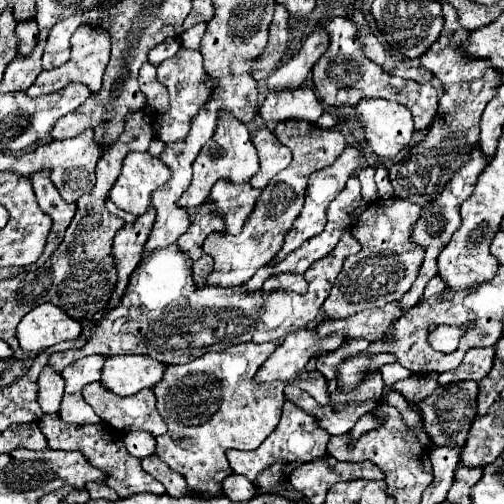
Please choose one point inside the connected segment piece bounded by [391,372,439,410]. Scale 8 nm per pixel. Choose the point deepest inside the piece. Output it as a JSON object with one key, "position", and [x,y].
{"position":[416,388]}

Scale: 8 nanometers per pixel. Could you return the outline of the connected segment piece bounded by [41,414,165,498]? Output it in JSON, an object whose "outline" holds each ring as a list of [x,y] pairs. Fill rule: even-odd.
{"outline":[[[45,414],[43,418],[43,434],[47,438],[49,448],[53,450],[77,450],[81,452],[87,462],[91,466],[95,466],[97,470],[107,474],[107,484],[119,494],[119,498],[129,496],[127,492],[149,492],[149,494],[163,494],[165,488],[161,486],[161,482],[157,482],[153,476],[149,476],[143,468],[141,468],[141,460],[131,456],[125,450],[123,438],[113,432],[113,428],[109,428],[107,424],[85,424],[85,426],[77,426],[77,424],[67,424],[63,422],[57,414]]]}

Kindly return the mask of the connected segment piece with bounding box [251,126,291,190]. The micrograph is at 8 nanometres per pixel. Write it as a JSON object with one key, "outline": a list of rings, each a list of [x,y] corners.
{"outline":[[[261,126],[255,132],[253,144],[259,152],[261,168],[251,178],[251,184],[257,190],[263,190],[275,174],[279,174],[283,168],[287,168],[291,164],[291,150],[287,146],[283,146],[267,126]]]}

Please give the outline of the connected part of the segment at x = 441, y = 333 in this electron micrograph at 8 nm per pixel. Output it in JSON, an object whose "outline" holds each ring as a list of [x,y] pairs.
{"outline":[[[437,326],[437,328],[429,334],[427,342],[431,344],[433,350],[443,352],[443,354],[445,354],[445,352],[451,354],[451,352],[457,350],[459,340],[463,338],[463,334],[465,334],[465,328],[455,328],[455,326]]]}

